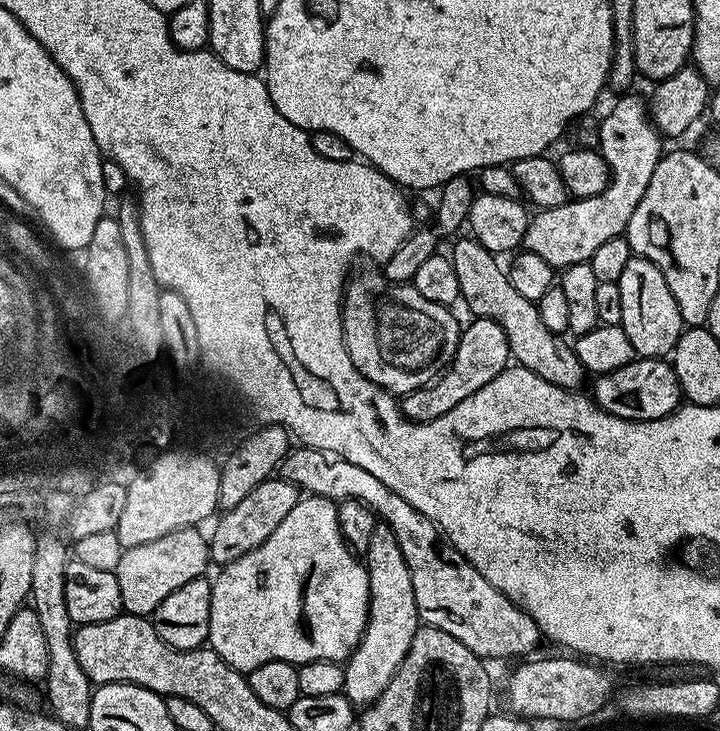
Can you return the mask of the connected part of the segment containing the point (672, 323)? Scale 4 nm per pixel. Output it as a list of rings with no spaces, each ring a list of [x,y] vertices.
[[[633,254],[618,283],[622,290],[620,327],[626,330],[626,338],[630,338],[630,346],[634,346],[637,357],[667,357],[675,350],[686,325],[678,310],[678,302],[674,302],[674,294],[670,294],[670,286],[666,286],[666,278],[662,278],[662,270],[658,270],[654,262]]]

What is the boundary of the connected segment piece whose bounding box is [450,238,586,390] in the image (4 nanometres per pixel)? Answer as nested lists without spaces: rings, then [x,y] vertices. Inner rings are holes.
[[[471,238],[459,240],[455,241],[457,244],[453,246],[452,252],[450,251],[450,259],[454,274],[458,274],[462,304],[473,312],[473,317],[490,318],[498,322],[498,326],[502,326],[502,330],[506,332],[511,359],[519,367],[538,374],[538,378],[546,378],[546,382],[559,388],[579,389],[579,384],[586,379],[586,373],[582,362],[578,362],[575,347],[569,341],[567,344],[563,335],[546,330],[546,326],[542,326],[542,318],[538,318],[535,303],[522,298],[522,294],[518,294],[518,290],[510,286],[507,271],[502,264],[500,268],[499,262],[496,261],[499,259],[493,253],[487,252],[480,243]]]

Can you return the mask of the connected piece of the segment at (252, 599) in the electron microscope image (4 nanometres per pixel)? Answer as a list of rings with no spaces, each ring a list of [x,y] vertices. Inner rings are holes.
[[[305,495],[294,506],[294,510],[290,510],[290,514],[286,514],[286,518],[282,518],[282,523],[279,524],[278,530],[274,530],[274,534],[270,534],[270,538],[266,538],[266,542],[262,542],[262,546],[250,550],[250,554],[242,554],[242,558],[238,558],[234,562],[223,565],[219,572],[220,577],[215,577],[212,580],[210,630],[208,631],[207,643],[234,670],[247,674],[253,672],[265,662],[274,662],[275,660],[278,662],[290,662],[297,666],[306,662],[314,662],[315,660],[344,662],[351,656],[362,638],[364,627],[368,621],[368,599],[370,598],[368,569],[365,561],[357,553],[353,552],[344,541],[344,534],[340,529],[338,514],[336,513],[336,504],[333,501],[321,496]]]

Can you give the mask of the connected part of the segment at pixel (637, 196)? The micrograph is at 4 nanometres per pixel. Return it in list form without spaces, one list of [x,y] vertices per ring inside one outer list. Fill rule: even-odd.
[[[621,95],[617,99],[620,101],[605,114],[604,120],[602,116],[598,124],[598,151],[608,163],[610,177],[606,190],[585,200],[569,199],[567,204],[557,208],[539,209],[528,221],[523,247],[538,254],[538,258],[543,258],[545,262],[550,262],[553,270],[589,263],[598,246],[627,233],[630,218],[634,210],[638,210],[638,202],[642,202],[646,186],[650,186],[654,166],[658,166],[660,157],[666,151],[665,141],[652,124],[649,105],[632,95]]]

